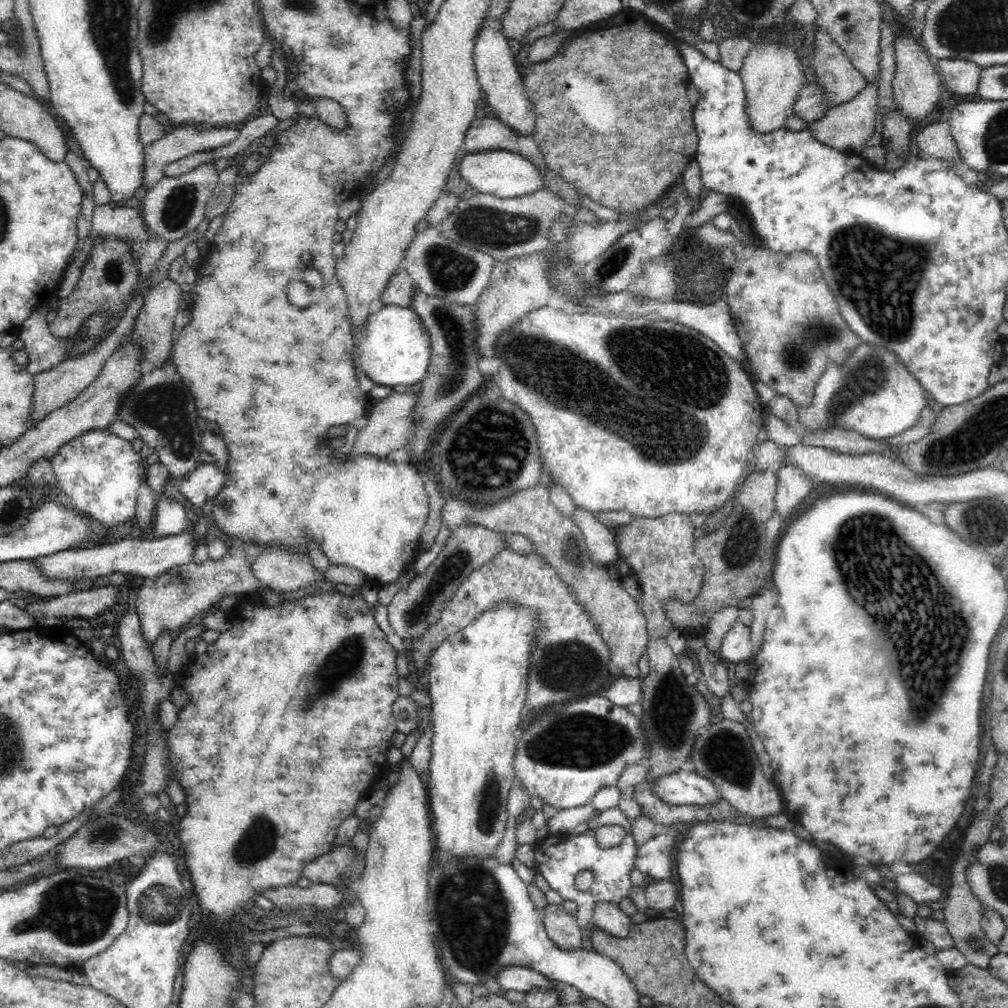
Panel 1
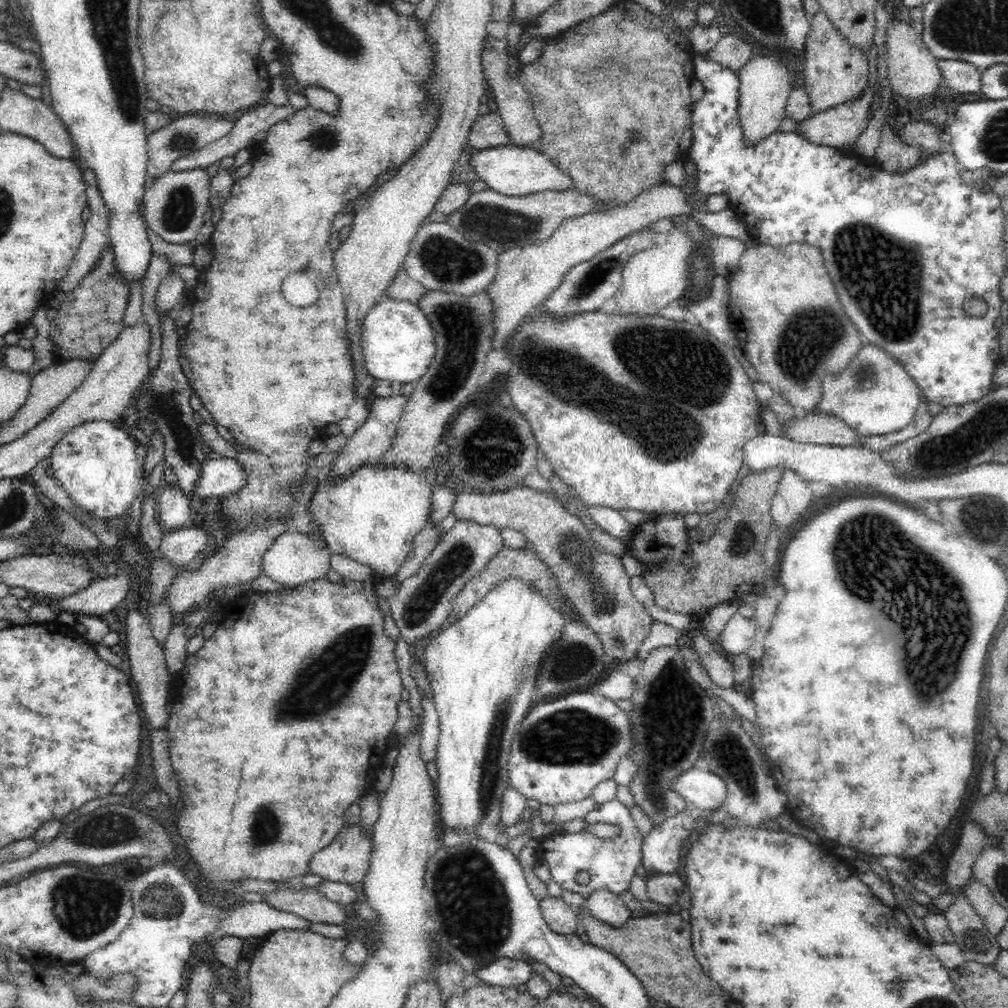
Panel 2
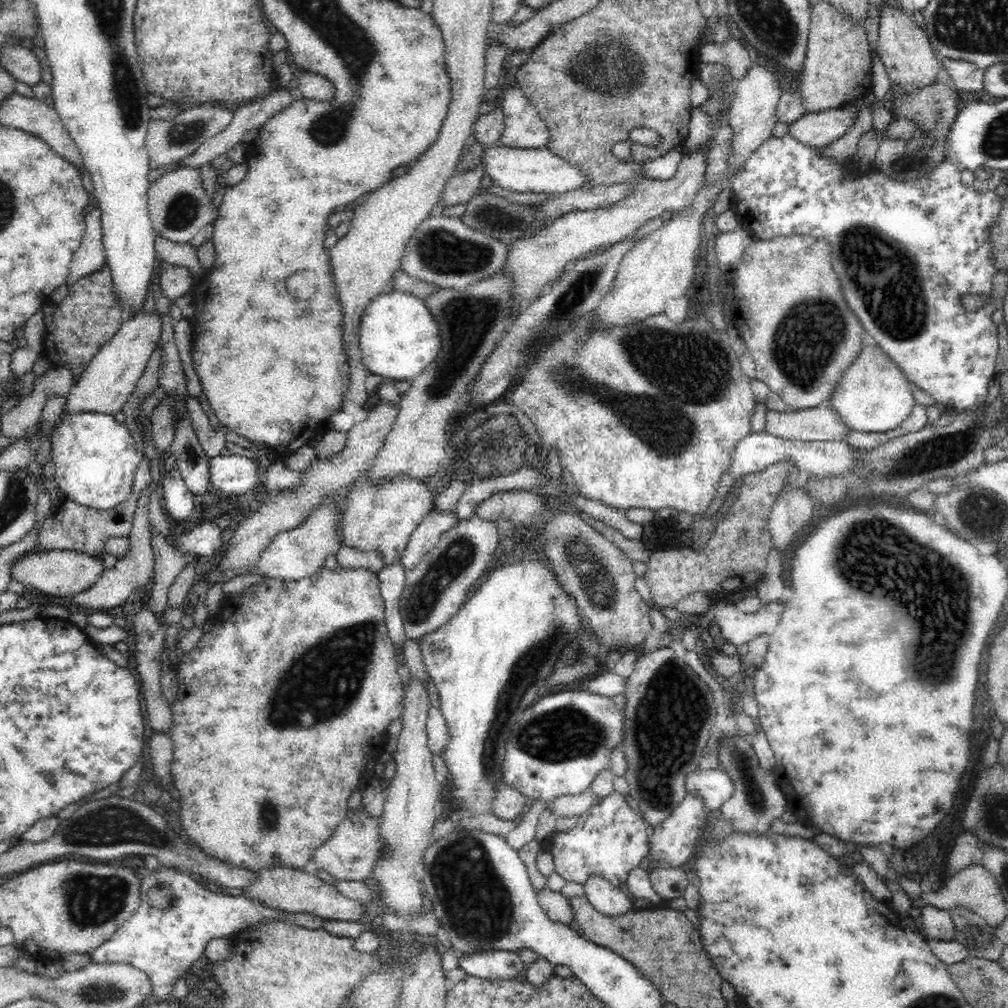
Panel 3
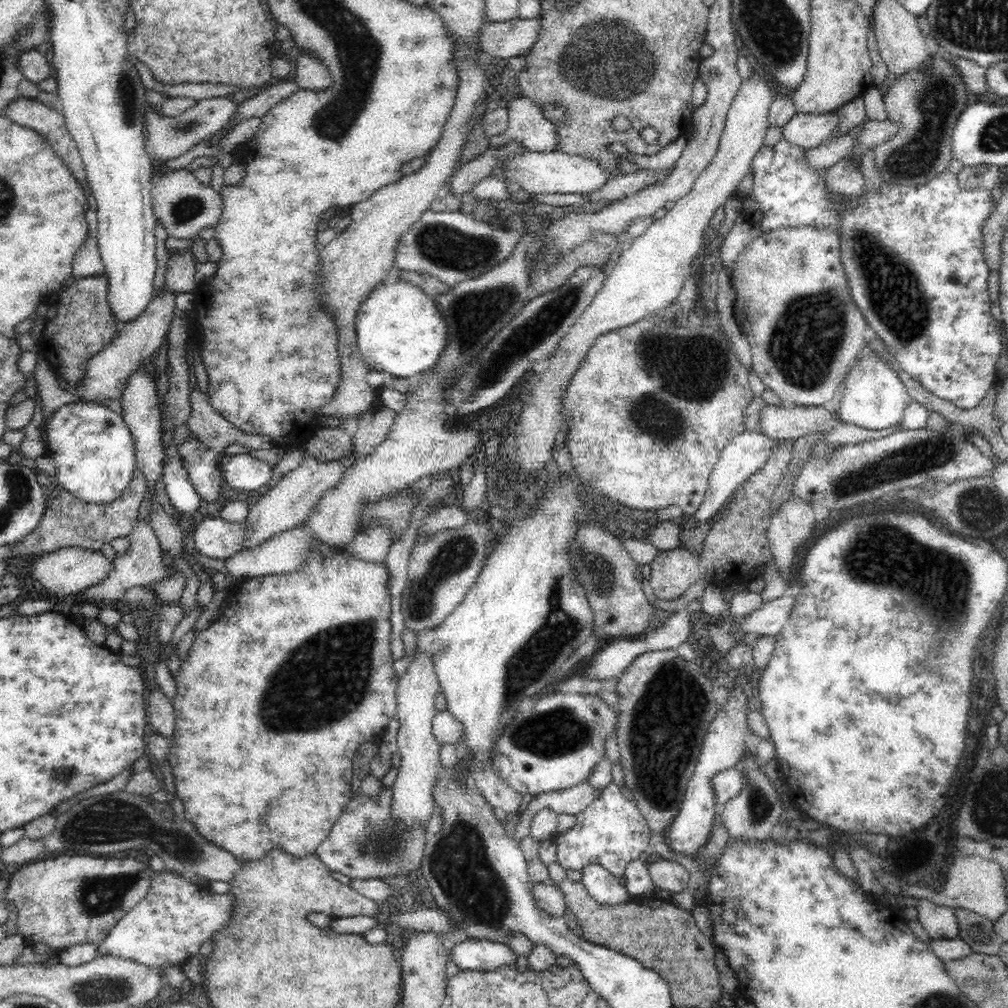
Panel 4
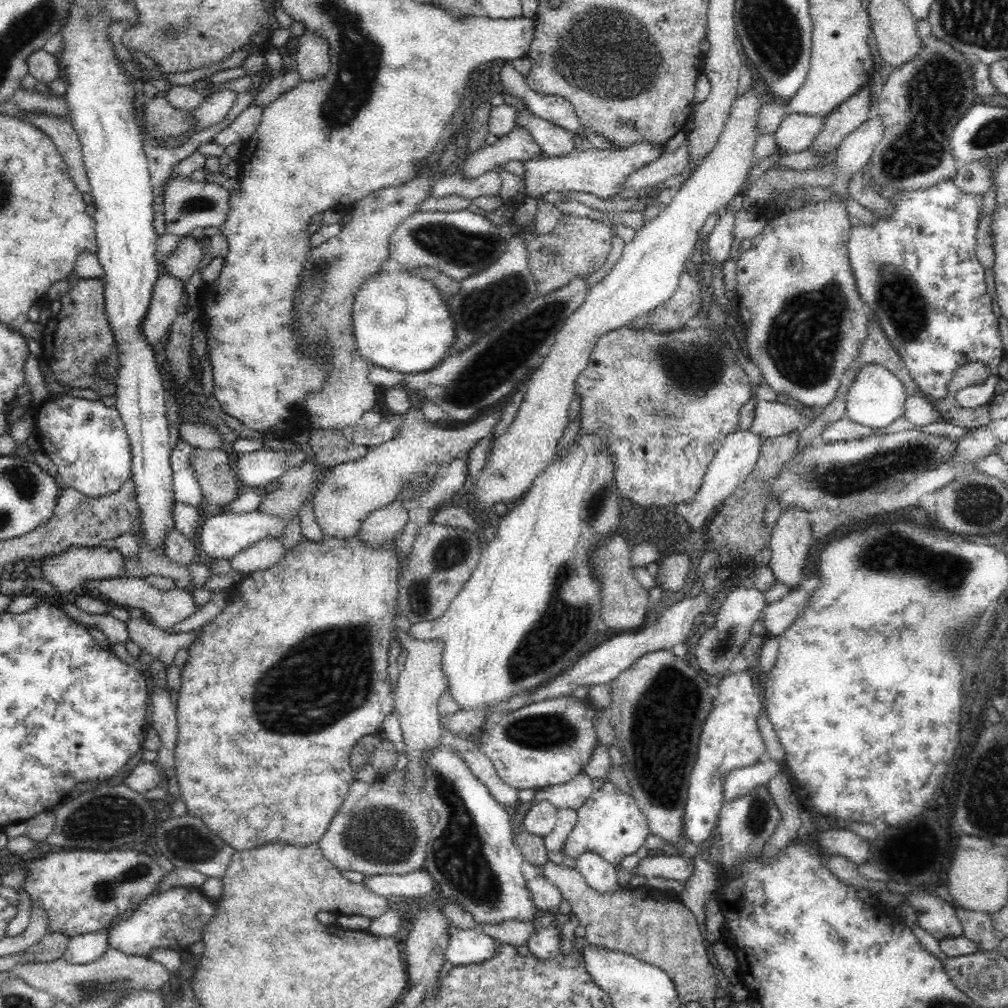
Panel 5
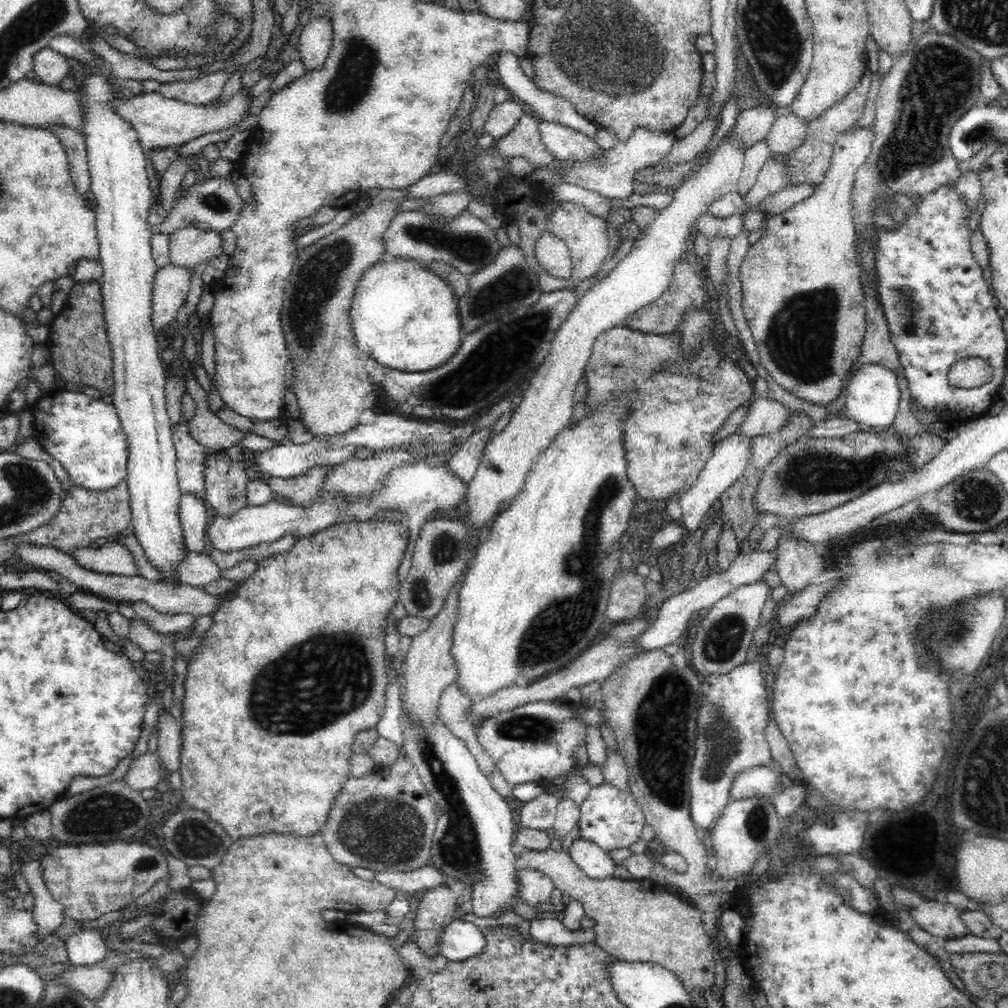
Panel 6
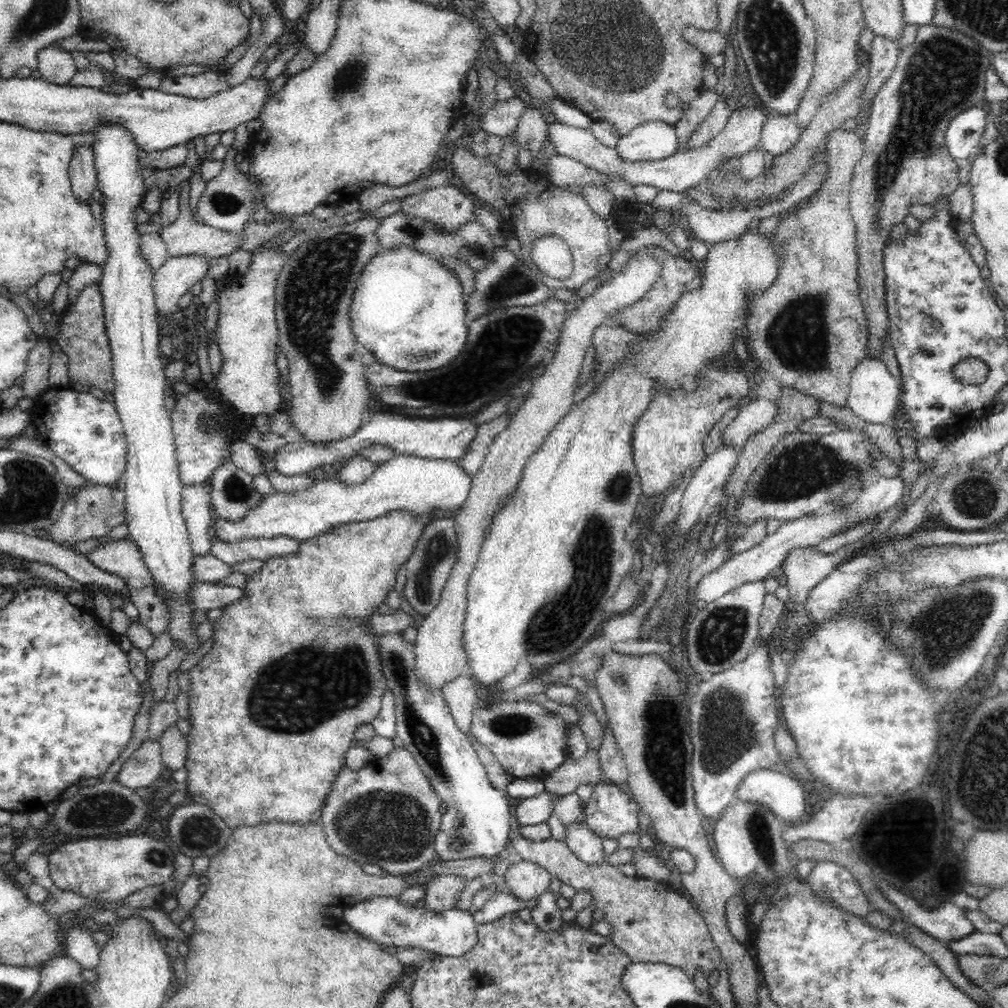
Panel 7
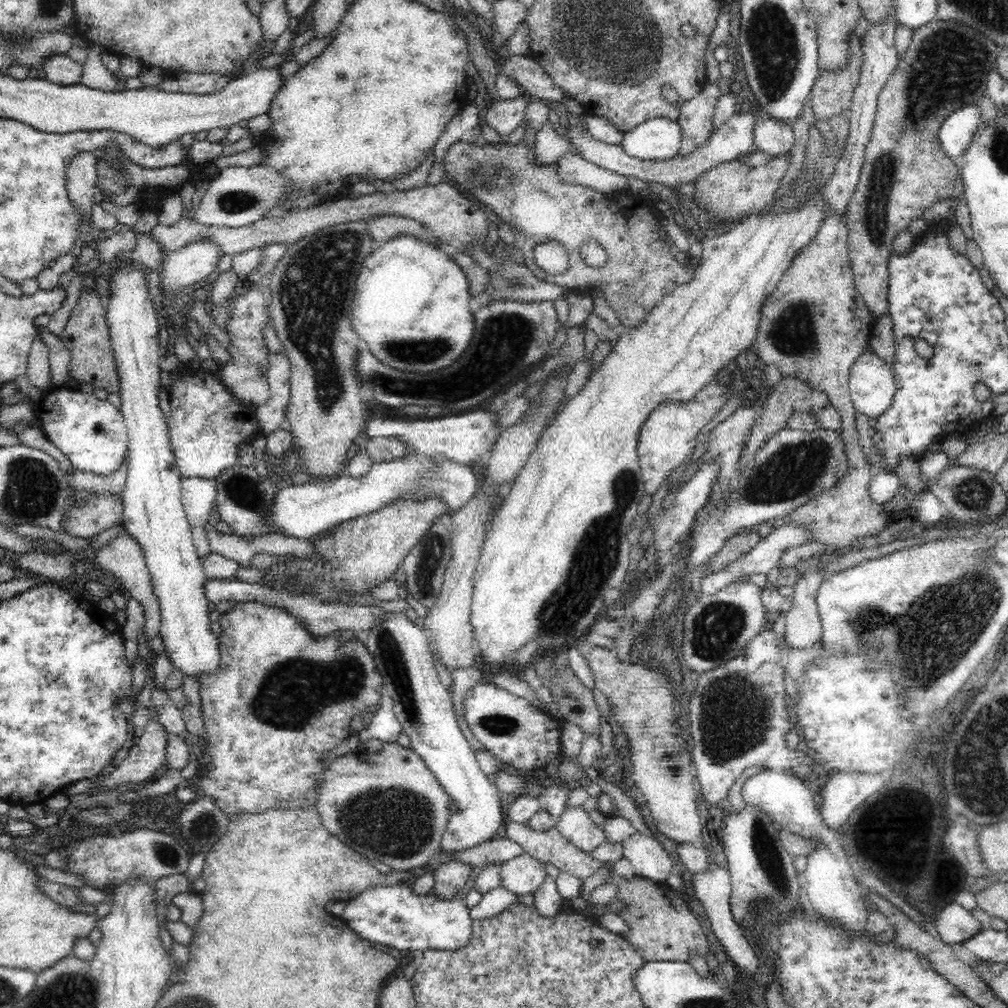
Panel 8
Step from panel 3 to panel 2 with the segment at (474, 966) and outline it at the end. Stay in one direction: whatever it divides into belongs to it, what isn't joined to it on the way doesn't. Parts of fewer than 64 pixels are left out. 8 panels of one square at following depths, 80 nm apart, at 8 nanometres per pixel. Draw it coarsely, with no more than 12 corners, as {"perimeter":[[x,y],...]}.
{"perimeter":[[506,957],[478,968],[490,986],[518,989],[532,980],[530,964]]}

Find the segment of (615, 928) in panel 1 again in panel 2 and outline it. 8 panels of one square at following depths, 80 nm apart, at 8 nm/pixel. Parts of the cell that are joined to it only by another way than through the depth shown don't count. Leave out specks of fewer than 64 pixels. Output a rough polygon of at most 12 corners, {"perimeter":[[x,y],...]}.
{"perimeter":[[593,892],[584,908],[602,923],[622,928],[631,912],[620,895]]}

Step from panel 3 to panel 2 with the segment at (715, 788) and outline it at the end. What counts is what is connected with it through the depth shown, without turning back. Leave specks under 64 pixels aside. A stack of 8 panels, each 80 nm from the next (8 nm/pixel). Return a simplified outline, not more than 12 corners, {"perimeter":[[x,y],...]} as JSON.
{"perimeter":[[698,768],[671,785],[676,797],[703,811],[726,802],[725,783]]}

